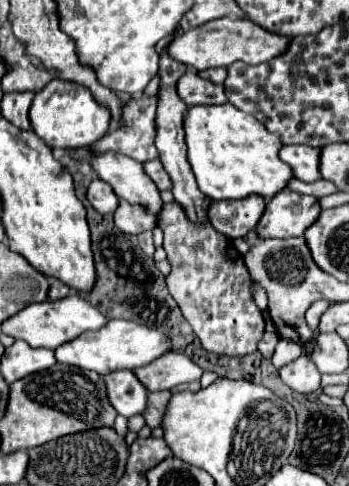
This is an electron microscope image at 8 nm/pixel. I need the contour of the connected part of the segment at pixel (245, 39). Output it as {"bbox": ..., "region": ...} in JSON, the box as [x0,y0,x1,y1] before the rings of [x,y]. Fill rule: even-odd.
{"bbox":[168,18,292,70],"region":[[[218,18],[210,20],[198,28],[186,30],[186,34],[180,34],[176,42],[168,44],[168,50],[172,50],[172,58],[176,62],[184,62],[186,66],[194,70],[206,70],[206,68],[220,68],[230,66],[232,62],[244,62],[244,64],[262,64],[278,54],[282,54],[292,38],[284,38],[278,34],[272,34],[268,30],[262,30],[260,26],[248,22],[246,18],[230,20],[230,18]]]}

